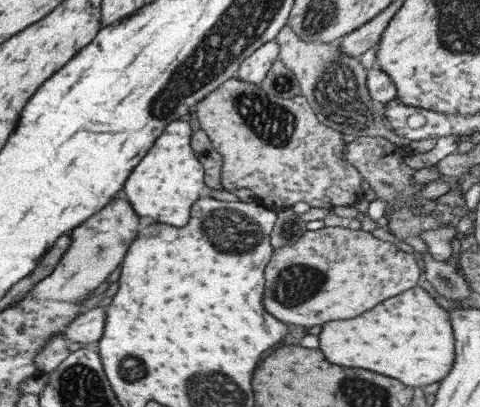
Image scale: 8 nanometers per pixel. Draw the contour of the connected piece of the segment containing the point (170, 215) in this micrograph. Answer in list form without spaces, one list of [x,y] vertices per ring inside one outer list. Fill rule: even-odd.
[[[173,120],[154,141],[148,154],[132,170],[126,180],[124,194],[132,202],[136,214],[150,216],[158,222],[182,228],[188,224],[190,206],[206,193],[205,170],[191,147],[192,128],[188,121]],[[204,190],[204,192],[202,192]],[[202,192],[202,194],[200,194]]]

